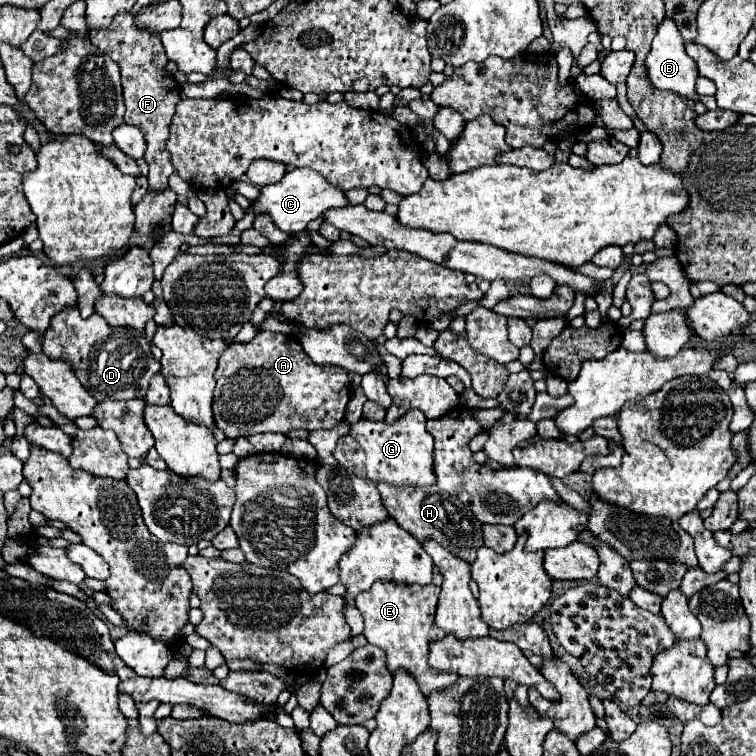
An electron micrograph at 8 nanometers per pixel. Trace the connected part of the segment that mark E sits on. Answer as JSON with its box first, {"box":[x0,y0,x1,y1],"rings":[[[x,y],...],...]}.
{"box":[355,580,457,696],"rings":[[[377,580],[369,590],[355,596],[355,606],[361,610],[365,620],[363,636],[367,638],[367,642],[385,650],[387,668],[391,672],[395,672],[397,668],[409,670],[415,676],[425,696],[429,696],[433,690],[447,688],[457,680],[455,672],[431,670],[427,664],[429,642],[433,640],[433,634],[431,634],[433,614],[437,608],[439,592],[441,588],[435,584],[413,586],[413,584],[395,584],[391,580]]]}

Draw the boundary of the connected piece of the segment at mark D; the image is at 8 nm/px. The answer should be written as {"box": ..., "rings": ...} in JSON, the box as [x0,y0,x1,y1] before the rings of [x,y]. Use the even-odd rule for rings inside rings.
{"box":[43,308,161,402],"rings":[[[65,308],[51,320],[51,328],[47,328],[43,338],[43,352],[49,358],[65,360],[97,402],[107,398],[145,398],[151,378],[161,370],[161,364],[151,354],[145,332],[135,332],[135,328],[113,328],[99,314],[83,320],[77,308]]]}

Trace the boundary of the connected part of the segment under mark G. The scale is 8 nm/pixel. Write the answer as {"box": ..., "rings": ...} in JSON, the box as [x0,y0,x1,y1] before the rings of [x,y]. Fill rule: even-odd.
{"box":[333,410,433,486],"rings":[[[409,410],[397,422],[373,422],[361,418],[351,426],[349,434],[339,438],[333,456],[351,474],[393,486],[433,486],[433,436],[425,430],[425,416],[421,410]]]}

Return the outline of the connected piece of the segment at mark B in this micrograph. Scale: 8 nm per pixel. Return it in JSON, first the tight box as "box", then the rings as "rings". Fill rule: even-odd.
{"box":[645,18,699,96],"rings":[[[665,18],[661,24],[659,24],[659,30],[653,38],[653,44],[651,44],[651,50],[647,54],[647,60],[645,60],[645,70],[647,70],[647,76],[651,80],[651,84],[659,90],[673,90],[681,96],[695,96],[695,80],[699,78],[699,72],[695,68],[695,60],[691,60],[685,52],[685,44],[683,44],[683,38],[675,26],[675,22],[671,18]]]}

